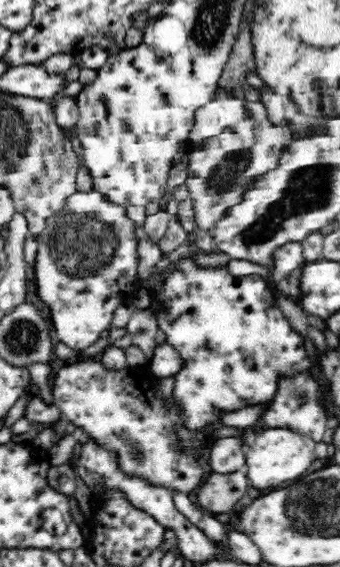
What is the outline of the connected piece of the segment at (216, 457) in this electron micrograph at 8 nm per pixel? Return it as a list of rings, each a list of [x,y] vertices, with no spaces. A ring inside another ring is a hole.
[[[234,436],[216,440],[210,447],[210,455],[206,459],[208,471],[218,475],[242,472],[246,463],[241,451],[244,444]]]

